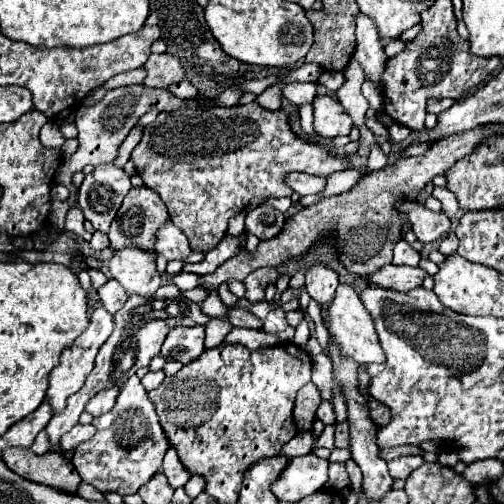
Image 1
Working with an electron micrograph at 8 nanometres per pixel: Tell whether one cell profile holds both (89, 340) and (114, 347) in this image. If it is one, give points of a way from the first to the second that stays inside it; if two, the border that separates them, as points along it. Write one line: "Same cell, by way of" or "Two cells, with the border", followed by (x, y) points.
Two cells, with the border (59, 414), (65, 410), (67, 400), (75, 392), (83, 388), (87, 376), (93, 371), (99, 350), (113, 333), (115, 325), (114, 315)

